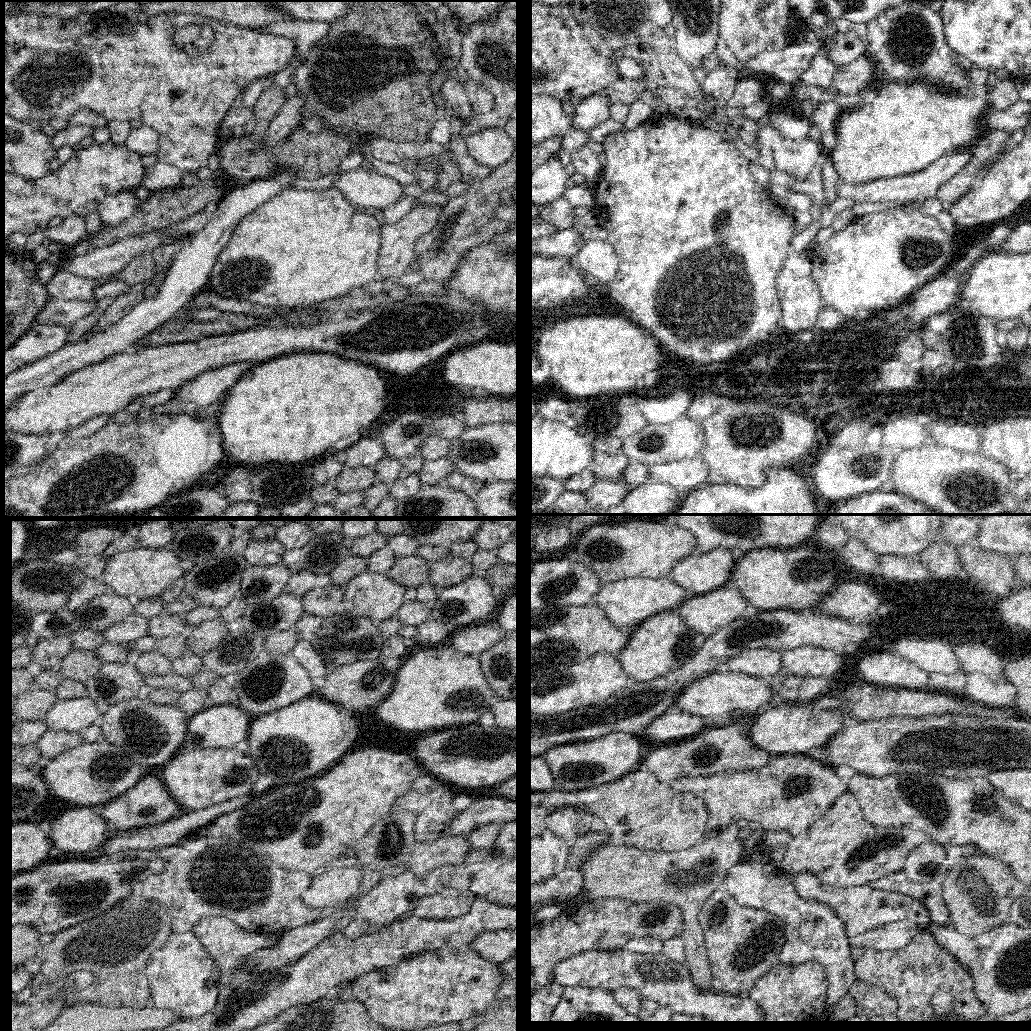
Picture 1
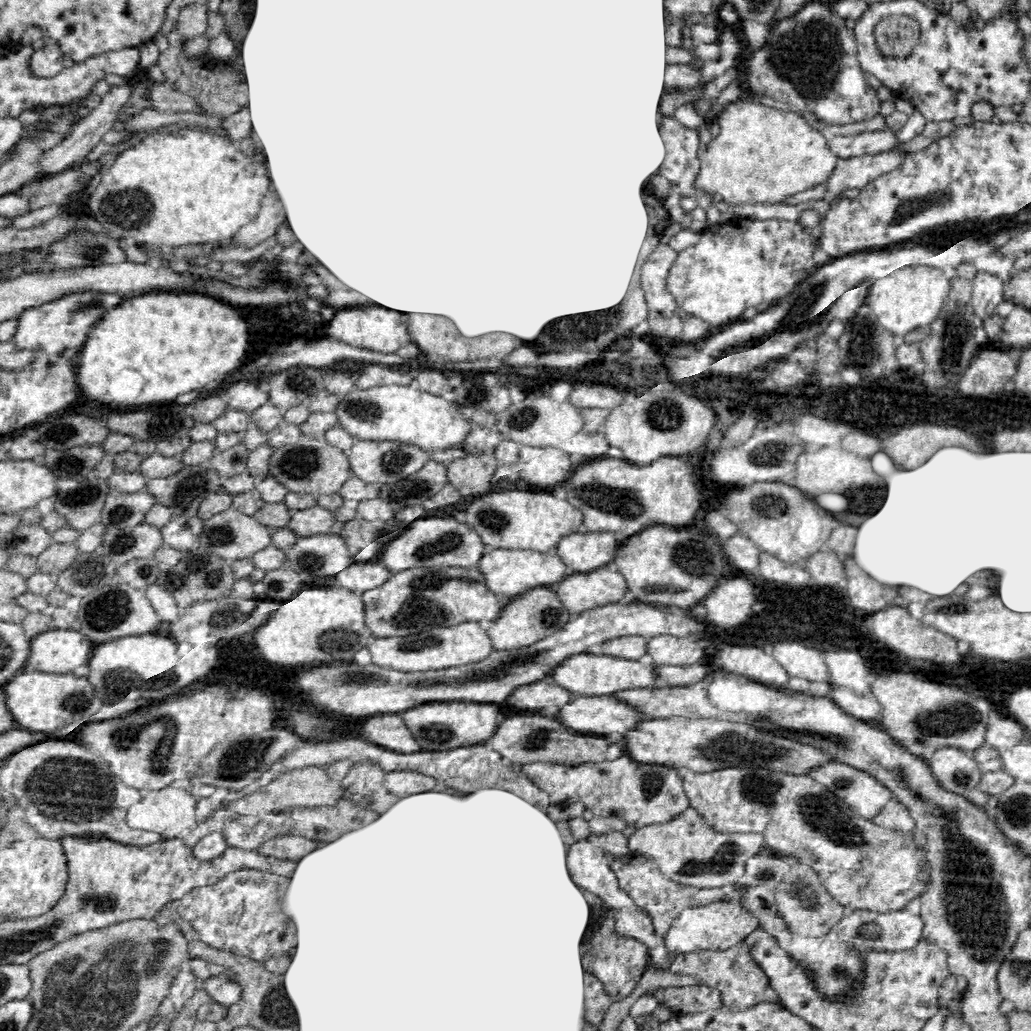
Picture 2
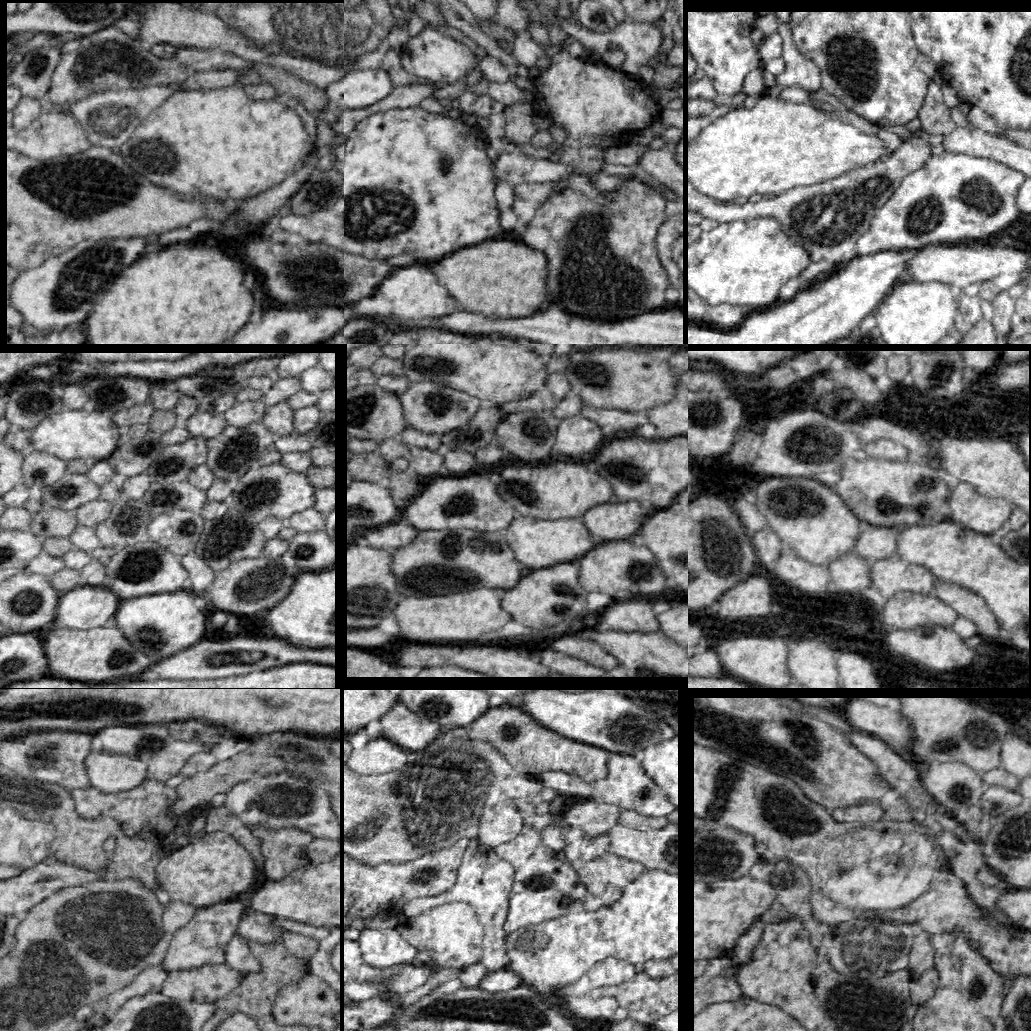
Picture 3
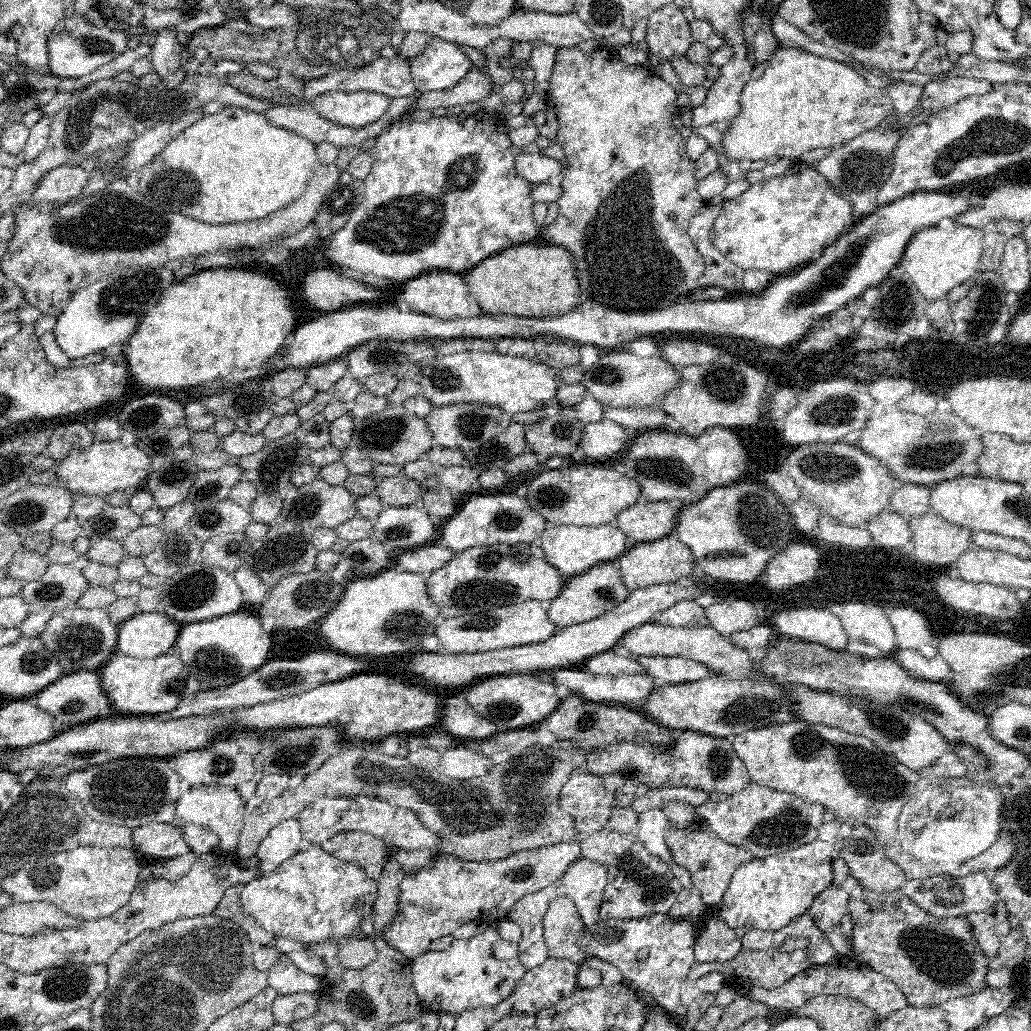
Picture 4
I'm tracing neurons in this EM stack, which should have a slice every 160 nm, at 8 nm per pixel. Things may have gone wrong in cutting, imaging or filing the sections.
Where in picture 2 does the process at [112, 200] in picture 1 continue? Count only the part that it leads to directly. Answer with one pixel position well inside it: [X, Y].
[4, 134]

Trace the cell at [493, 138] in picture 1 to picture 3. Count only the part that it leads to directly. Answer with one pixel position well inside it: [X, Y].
[432, 55]

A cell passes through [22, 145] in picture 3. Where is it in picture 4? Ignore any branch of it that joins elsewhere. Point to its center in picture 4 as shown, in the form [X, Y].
[63, 183]

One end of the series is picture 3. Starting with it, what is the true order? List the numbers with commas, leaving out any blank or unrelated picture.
3, 4, 2, 1

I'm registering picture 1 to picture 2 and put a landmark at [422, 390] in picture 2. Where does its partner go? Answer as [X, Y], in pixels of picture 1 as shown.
[564, 425]

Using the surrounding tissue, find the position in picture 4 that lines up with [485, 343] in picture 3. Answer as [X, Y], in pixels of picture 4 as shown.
[524, 349]

